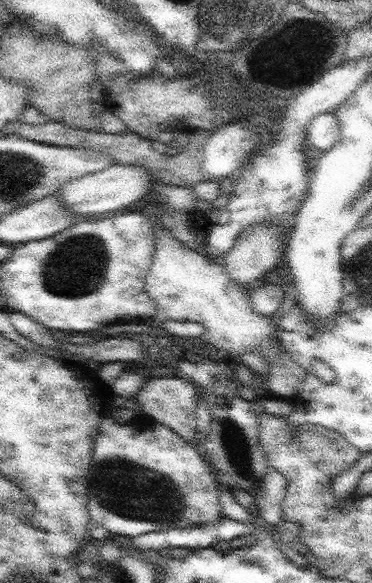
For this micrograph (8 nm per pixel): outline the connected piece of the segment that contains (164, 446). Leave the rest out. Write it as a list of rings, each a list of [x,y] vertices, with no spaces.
[[[110,414],[102,417],[87,481],[91,522],[120,536],[140,536],[169,528],[192,528],[216,522],[224,516],[216,488],[216,473],[208,464],[200,445],[188,442],[171,426],[141,415],[128,424],[116,422]]]

